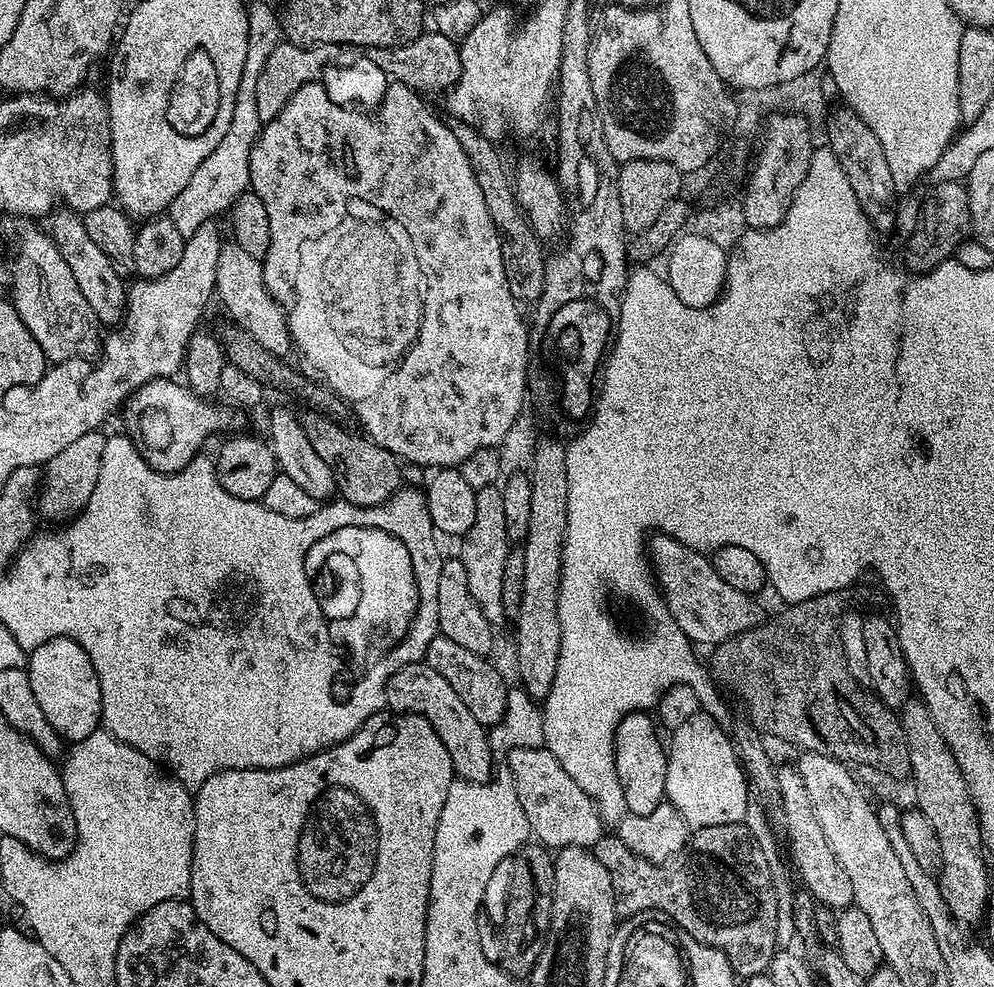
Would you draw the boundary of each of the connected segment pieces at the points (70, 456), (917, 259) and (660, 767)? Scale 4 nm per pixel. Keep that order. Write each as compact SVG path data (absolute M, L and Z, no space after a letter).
M100 430L84 434L48 460L42 470L41 491L38 496L38 510L43 519L46 517L50 520L60 520L56 522L68 522L75 519L85 508L94 492L94 486L97 485L106 440L107 435Z
M961 181L942 182L929 187L916 220L916 229L908 236L908 249L903 263L912 274L923 274L934 270L945 260L955 257L956 248L971 233L970 202L967 187Z
M647 711L628 712L616 732L614 760L618 770L618 782L622 782L622 794L631 814L651 814L666 800L664 791L668 753L665 741L660 741L661 729L657 721L653 717L652 721L650 716Z

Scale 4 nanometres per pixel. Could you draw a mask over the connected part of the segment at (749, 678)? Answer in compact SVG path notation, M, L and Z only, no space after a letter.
M827 592L797 604L788 604L781 616L765 619L755 628L729 635L711 649L711 675L721 689L729 688L740 699L746 720L765 737L777 736L793 744L796 750L817 752L826 758L842 760L849 766L861 764L884 776L907 781L912 775L910 746L906 746L906 734L899 715L869 695L848 669L840 637L840 619L846 611L844 598L841 593Z

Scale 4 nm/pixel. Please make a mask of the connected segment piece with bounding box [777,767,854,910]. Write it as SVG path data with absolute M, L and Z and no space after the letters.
M781 767L777 775L777 786L778 808L784 811L784 828L788 831L788 850L792 854L792 862L801 882L805 884L802 885L808 895L816 904L825 904L837 910L853 907L854 886L846 870L842 870L842 866L834 858L834 850L830 850L826 834L822 834L818 814L814 814L810 794L806 792L806 782L802 782L795 767Z

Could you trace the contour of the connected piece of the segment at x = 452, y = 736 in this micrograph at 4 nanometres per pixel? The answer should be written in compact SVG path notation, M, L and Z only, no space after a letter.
M427 662L407 664L395 672L384 687L384 702L389 712L417 712L430 722L430 726L434 726L446 750L450 750L452 770L460 780L486 784L493 779L489 729L478 722L474 714L470 714L470 709L462 703L462 698L458 698L450 682L446 682L446 678L442 678L442 674L438 674L438 670L431 668Z

